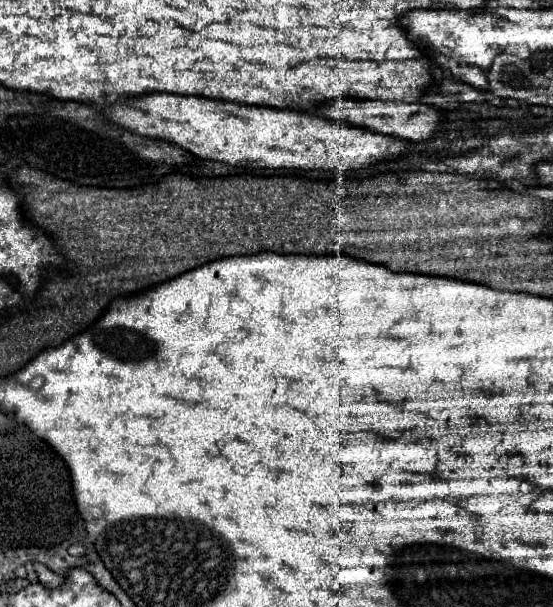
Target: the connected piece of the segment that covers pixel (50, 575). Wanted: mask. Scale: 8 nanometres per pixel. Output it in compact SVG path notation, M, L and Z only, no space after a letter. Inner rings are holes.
M34 563L34 568L38 577L40 577L40 583L42 583L44 587L48 587L48 589L56 589L56 587L64 585L64 581L66 581L66 577L64 577L64 575L58 575L58 573L50 571L46 565Z

